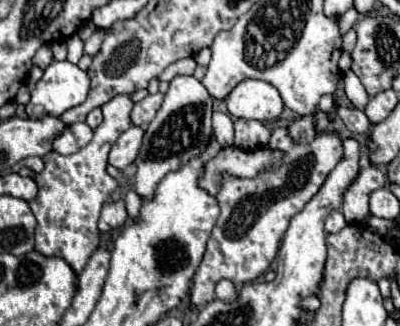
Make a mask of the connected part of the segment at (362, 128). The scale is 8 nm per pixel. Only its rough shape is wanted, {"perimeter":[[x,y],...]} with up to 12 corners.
{"perimeter":[[338,108],[338,116],[346,128],[356,134],[366,134],[370,122],[358,108]]}

